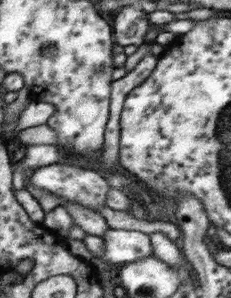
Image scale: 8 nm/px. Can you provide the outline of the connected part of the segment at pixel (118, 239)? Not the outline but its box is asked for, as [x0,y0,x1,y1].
[95,230,152,265]

